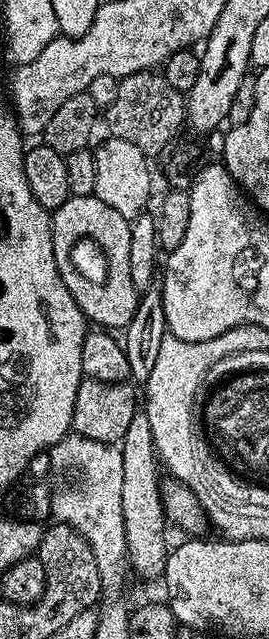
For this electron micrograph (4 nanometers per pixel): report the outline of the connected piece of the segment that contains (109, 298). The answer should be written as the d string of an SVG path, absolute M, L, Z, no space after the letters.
M72 196L58 210L53 211L52 252L56 256L56 268L60 272L62 282L72 292L82 315L95 327L105 328L110 332L118 332L125 328L137 310L140 292L136 284L132 284L128 255L132 249L131 219L120 216L114 208L108 208L104 200L88 196Z

